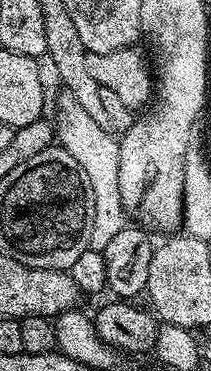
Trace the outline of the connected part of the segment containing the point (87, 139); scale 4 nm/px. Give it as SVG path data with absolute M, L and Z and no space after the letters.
M66 92L60 93L59 98L59 122L57 130L57 142L60 147L66 149L74 160L84 169L88 178L89 188L92 189L92 202L95 211L92 212L90 249L102 252L128 225L129 214L121 200L121 188L118 181L113 180L113 154L107 151L107 137L109 132L103 128L91 116L73 100L73 96Z

